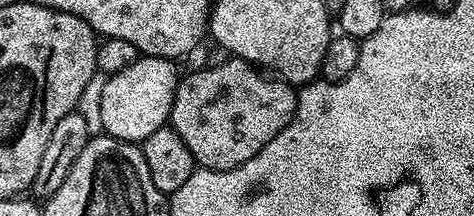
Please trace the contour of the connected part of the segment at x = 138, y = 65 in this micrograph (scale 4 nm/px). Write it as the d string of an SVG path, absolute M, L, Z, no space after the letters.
M147 55L136 58L121 71L110 74L101 101L104 134L137 145L142 139L151 137L155 129L166 126L179 82L179 74L173 67L176 66L168 59Z

